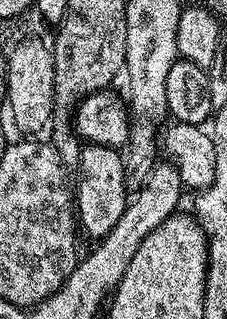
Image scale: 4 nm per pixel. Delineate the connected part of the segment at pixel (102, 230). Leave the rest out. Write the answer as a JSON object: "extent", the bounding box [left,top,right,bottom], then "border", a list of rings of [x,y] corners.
{"extent":[75,144,127,239],"border":[[[82,144],[75,173],[75,215],[80,228],[84,231],[86,229],[93,239],[103,238],[111,231],[111,227],[115,227],[115,223],[119,223],[119,215],[123,215],[127,204],[124,156],[106,145]]]}

